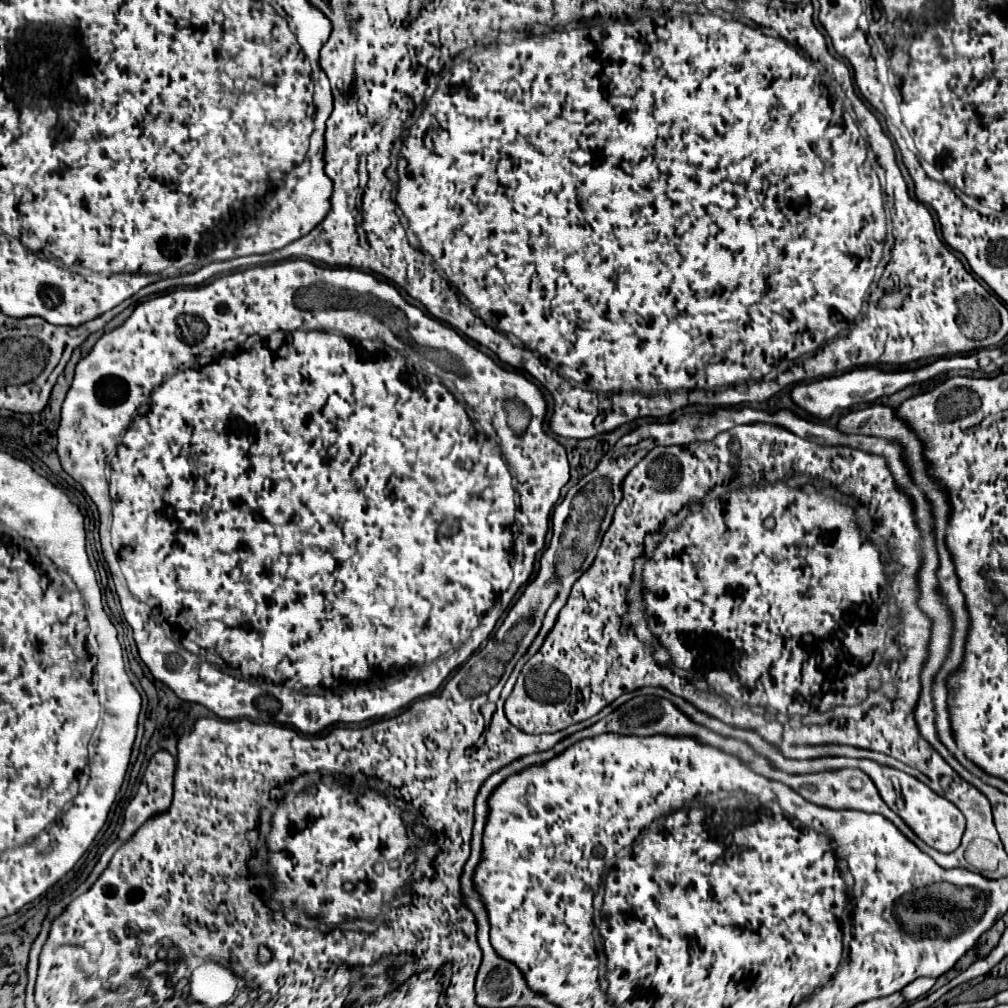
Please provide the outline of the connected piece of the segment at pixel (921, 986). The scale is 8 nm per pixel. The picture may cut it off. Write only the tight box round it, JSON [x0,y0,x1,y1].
[901,978,935,1002]

